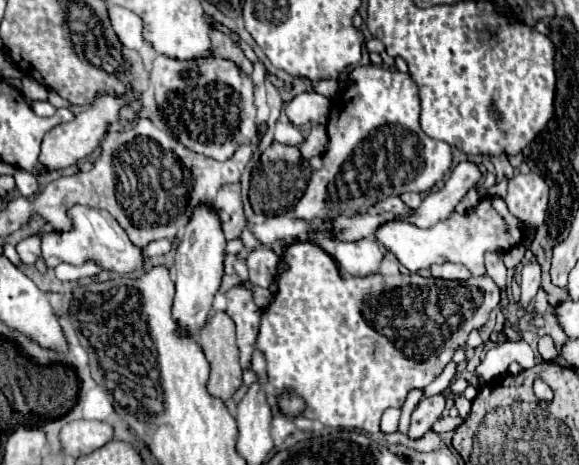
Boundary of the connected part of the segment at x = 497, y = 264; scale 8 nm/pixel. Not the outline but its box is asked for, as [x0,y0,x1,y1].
[486,252,506,290]

